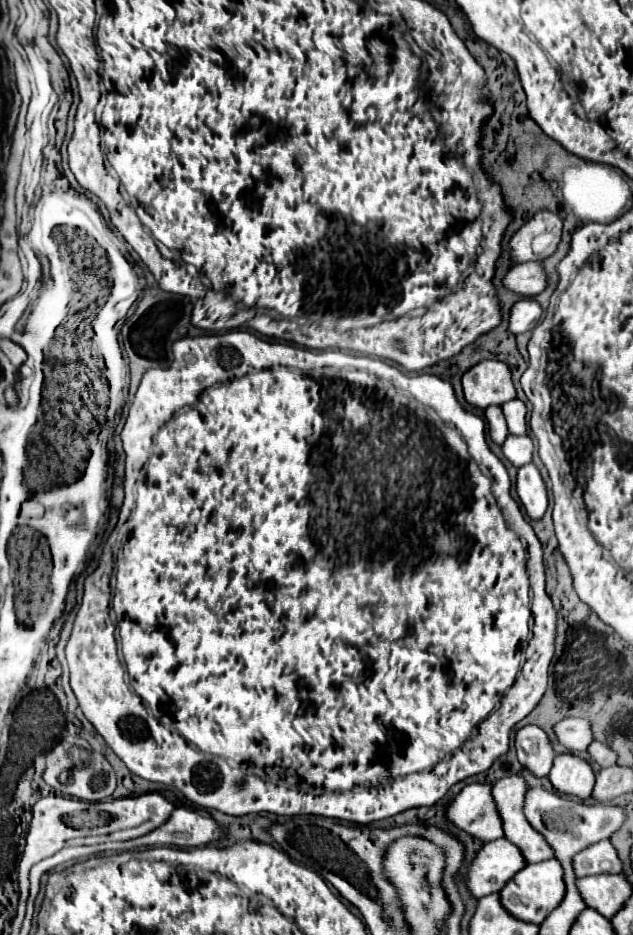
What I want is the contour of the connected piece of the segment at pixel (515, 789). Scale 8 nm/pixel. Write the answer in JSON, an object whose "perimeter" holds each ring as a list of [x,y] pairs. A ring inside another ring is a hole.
{"perimeter":[[[522,774],[502,778],[494,784],[494,800],[498,802],[498,812],[502,814],[504,836],[522,850],[528,864],[534,864],[554,858],[554,848],[530,826],[524,816],[526,792],[528,784]]]}

